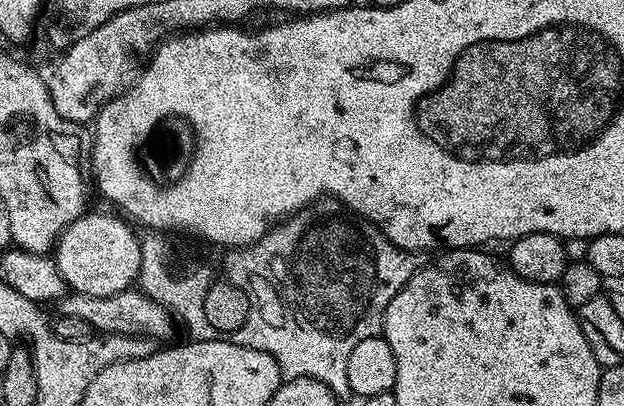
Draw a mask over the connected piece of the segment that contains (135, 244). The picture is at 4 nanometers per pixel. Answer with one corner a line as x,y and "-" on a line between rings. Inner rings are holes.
86,212
81,218
74,220
74,224
64,229
56,241
54,261
62,280
69,291
86,296
114,296
123,290
133,289
134,283
140,277
142,264
137,231
115,213
92,213

